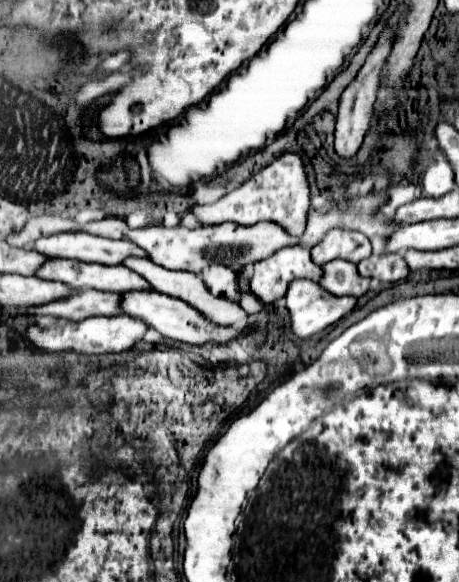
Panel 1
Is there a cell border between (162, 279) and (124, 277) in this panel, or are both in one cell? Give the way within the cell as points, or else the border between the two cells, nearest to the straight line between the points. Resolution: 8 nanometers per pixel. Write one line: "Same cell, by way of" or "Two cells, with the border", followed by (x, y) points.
Two cells, with the border (123, 265), (127, 266), (128, 268), (131, 268), (134, 272), (140, 274), (140, 276), (143, 276), (152, 285), (153, 289)

